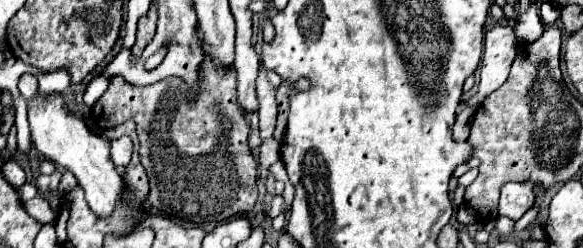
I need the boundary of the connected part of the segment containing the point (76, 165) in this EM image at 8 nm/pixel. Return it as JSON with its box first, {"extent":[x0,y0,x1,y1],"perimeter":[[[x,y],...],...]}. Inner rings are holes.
{"extent":[27,92,125,216],"perimeter":[[[37,92],[31,100],[27,100],[27,116],[31,126],[31,140],[35,148],[51,162],[75,174],[79,186],[85,190],[85,200],[89,208],[97,216],[109,216],[115,208],[115,200],[123,194],[125,184],[121,176],[115,172],[115,166],[109,156],[109,142],[95,132],[91,132],[83,118],[75,116],[67,104],[63,94],[51,98],[51,92]]]}

